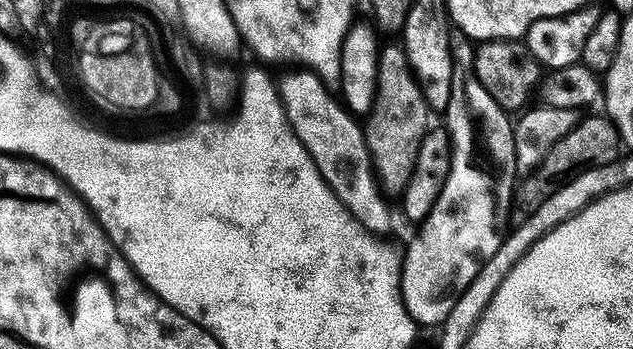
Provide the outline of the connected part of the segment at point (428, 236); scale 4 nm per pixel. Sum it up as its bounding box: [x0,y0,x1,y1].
[401,28,517,326]

